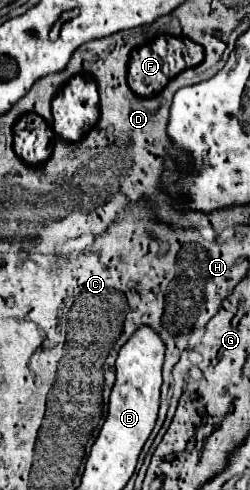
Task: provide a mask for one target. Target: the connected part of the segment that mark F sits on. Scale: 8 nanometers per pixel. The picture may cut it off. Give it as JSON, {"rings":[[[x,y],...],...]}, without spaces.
{"rings":[[[155,36],[147,44],[133,48],[129,56],[129,74],[127,82],[137,96],[151,98],[153,92],[159,92],[169,78],[177,76],[185,68],[193,68],[203,60],[203,48],[183,36]]]}

